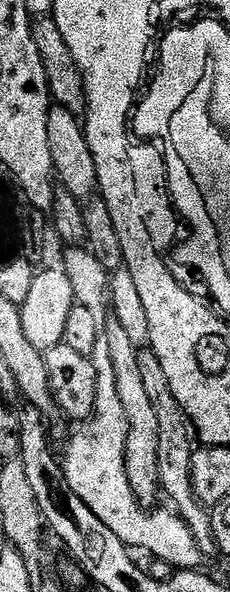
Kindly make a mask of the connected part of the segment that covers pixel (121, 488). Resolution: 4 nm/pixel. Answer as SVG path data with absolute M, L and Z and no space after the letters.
M97 346L93 350L91 358L94 362L94 370L98 374L95 410L92 411L92 415L87 420L77 427L80 429L73 434L72 441L68 444L68 453L62 456L62 467L66 474L66 482L70 482L70 490L74 490L74 494L78 494L78 498L82 498L82 502L86 502L86 506L90 506L90 510L94 510L94 514L98 514L98 518L102 518L102 522L106 526L110 526L110 530L114 530L114 534L124 536L126 532L124 528L128 528L132 524L132 540L130 536L130 544L133 549L145 548L150 554L149 557L164 560L176 570L185 568L199 569L203 565L200 563L206 560L205 553L201 552L194 534L184 525L179 515L173 514L171 511L168 513L156 512L157 510L145 510L139 501L136 500L136 496L131 490L130 482L127 480L126 412L123 409L120 395L118 395L116 374L114 372L114 363L110 358L110 350L106 346Z

